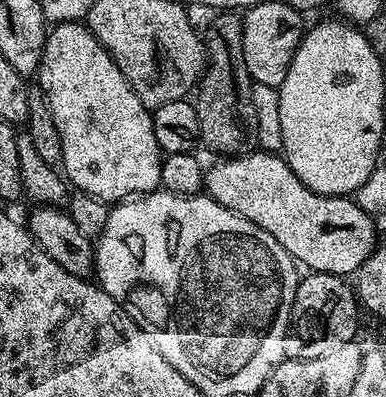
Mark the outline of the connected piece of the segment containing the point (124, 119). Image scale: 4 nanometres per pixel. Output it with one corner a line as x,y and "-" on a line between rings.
67,20
63,24
54,25
48,31
39,63
37,86
47,99
53,122
57,126
57,134
61,134
62,171
78,191
93,194
93,198
108,202
122,202
156,191
160,187
164,157
153,134
152,113
141,102
141,98
137,98
125,74
121,74
117,62
113,62
105,46
101,46
97,38
93,38
86,23

